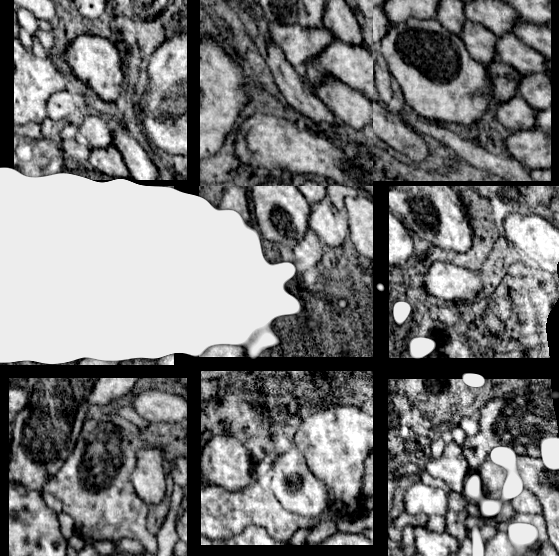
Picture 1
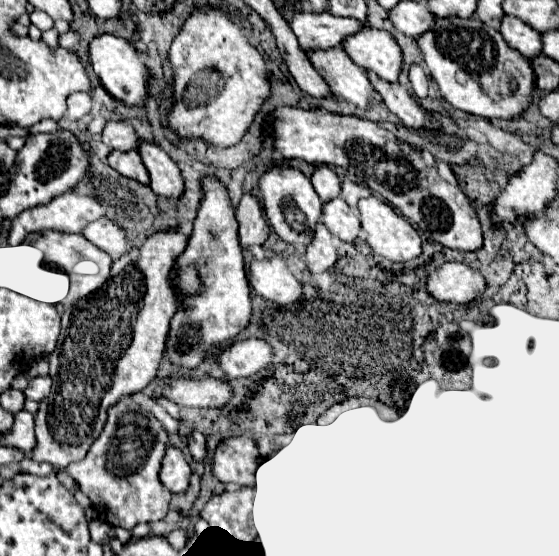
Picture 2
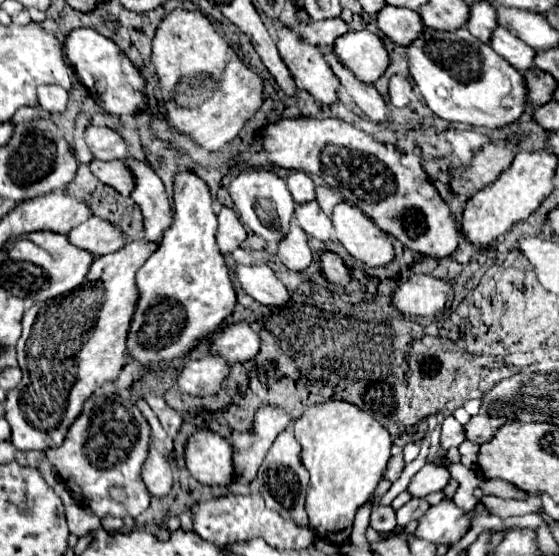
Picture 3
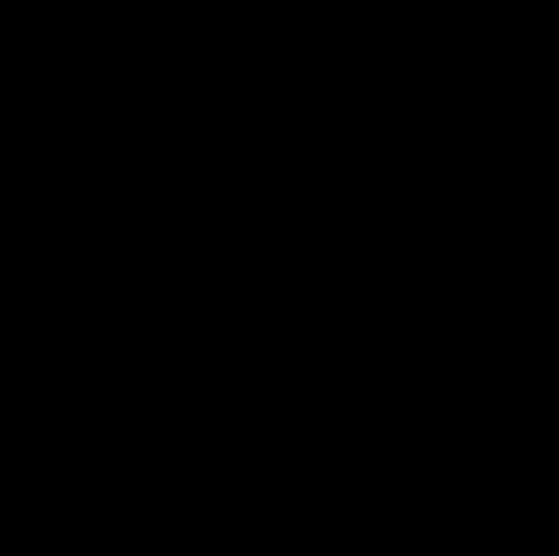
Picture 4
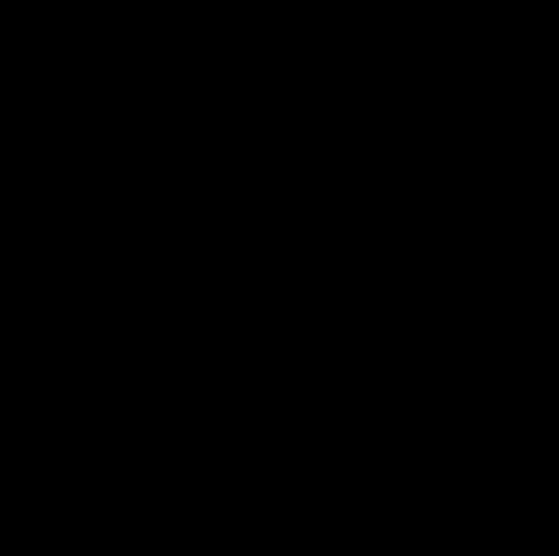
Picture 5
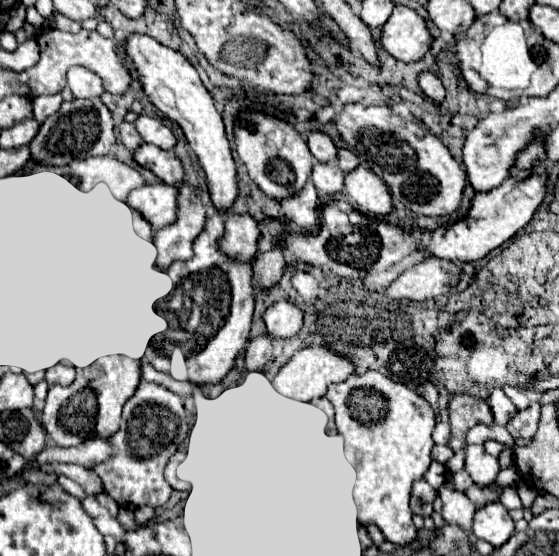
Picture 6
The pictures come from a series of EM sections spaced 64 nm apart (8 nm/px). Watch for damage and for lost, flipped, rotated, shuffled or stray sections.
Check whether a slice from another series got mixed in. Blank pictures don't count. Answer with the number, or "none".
none

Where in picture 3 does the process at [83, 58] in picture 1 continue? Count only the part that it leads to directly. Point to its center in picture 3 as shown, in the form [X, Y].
[116, 84]

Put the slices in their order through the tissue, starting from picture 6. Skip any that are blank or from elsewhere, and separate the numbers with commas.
6, 3, 2, 1

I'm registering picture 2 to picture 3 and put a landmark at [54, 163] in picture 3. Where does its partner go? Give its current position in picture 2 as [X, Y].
[76, 161]

